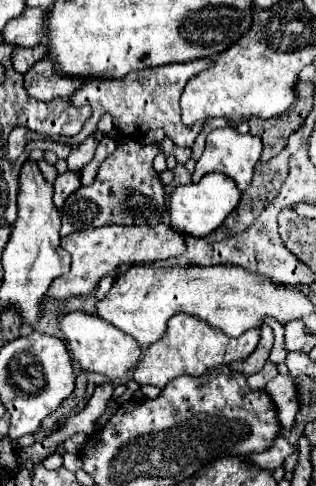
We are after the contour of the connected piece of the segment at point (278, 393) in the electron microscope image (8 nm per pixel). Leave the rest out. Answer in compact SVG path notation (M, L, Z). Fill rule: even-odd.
M278 374L270 384L266 384L266 392L272 396L272 400L278 408L278 418L280 418L282 428L290 428L294 424L294 416L300 408L294 378L288 374L286 376Z

